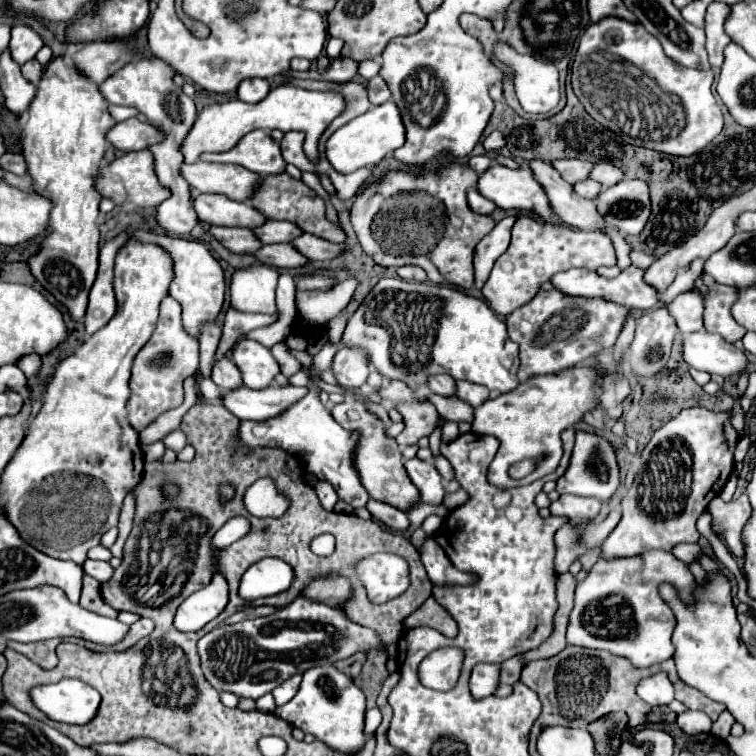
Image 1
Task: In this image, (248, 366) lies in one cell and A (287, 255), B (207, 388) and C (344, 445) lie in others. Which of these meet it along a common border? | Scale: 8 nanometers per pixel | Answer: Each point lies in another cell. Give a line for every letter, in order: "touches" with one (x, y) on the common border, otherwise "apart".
A: apart
B: apart
C: apart

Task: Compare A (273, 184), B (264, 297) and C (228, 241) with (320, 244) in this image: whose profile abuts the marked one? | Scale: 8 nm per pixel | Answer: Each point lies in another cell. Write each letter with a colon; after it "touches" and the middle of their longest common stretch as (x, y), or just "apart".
A: touches (323, 238)
B: apart
C: apart

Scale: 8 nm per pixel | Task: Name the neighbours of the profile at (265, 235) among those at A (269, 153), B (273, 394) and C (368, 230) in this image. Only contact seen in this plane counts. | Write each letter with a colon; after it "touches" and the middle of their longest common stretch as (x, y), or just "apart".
A: apart
B: apart
C: apart

